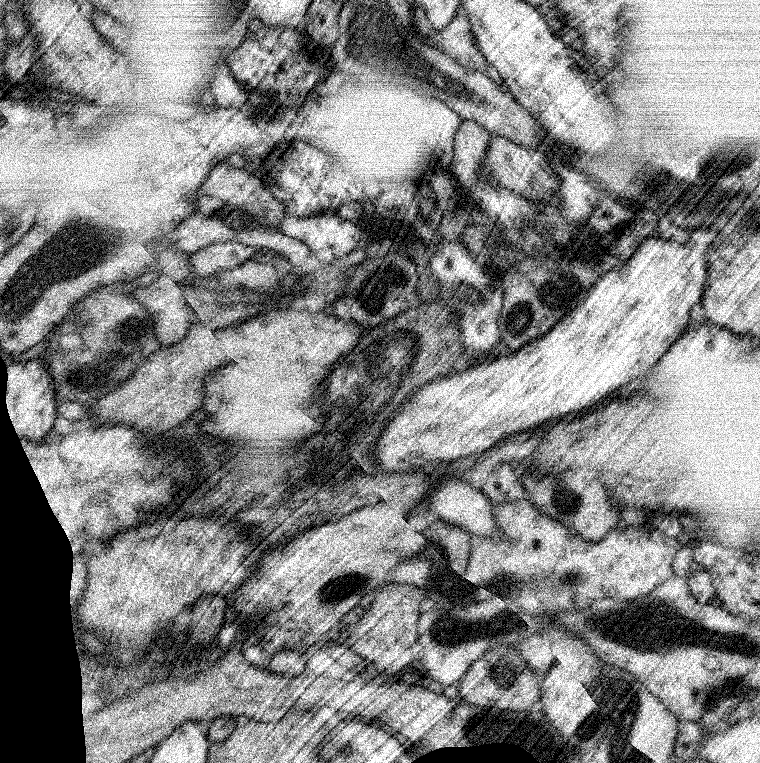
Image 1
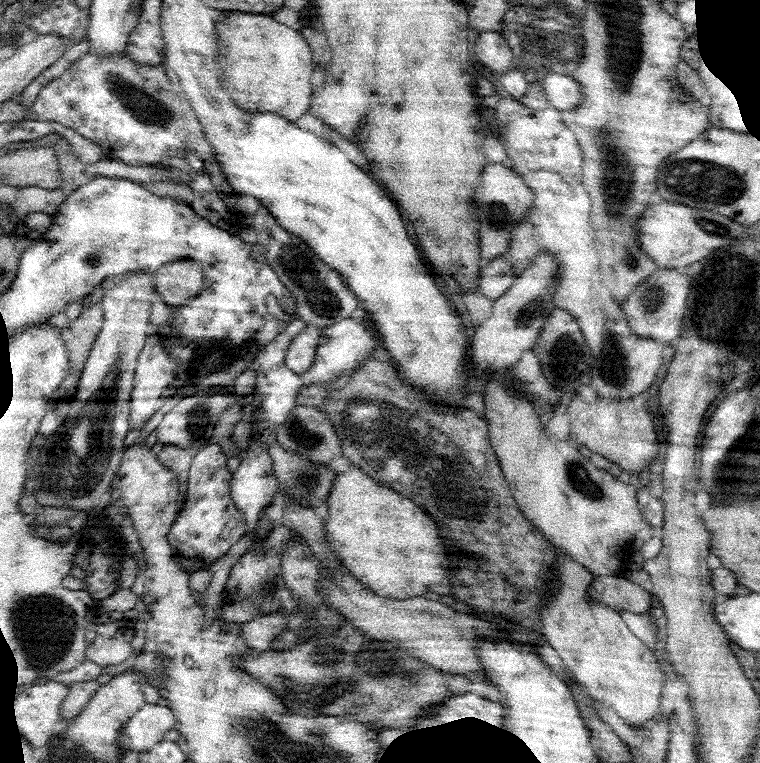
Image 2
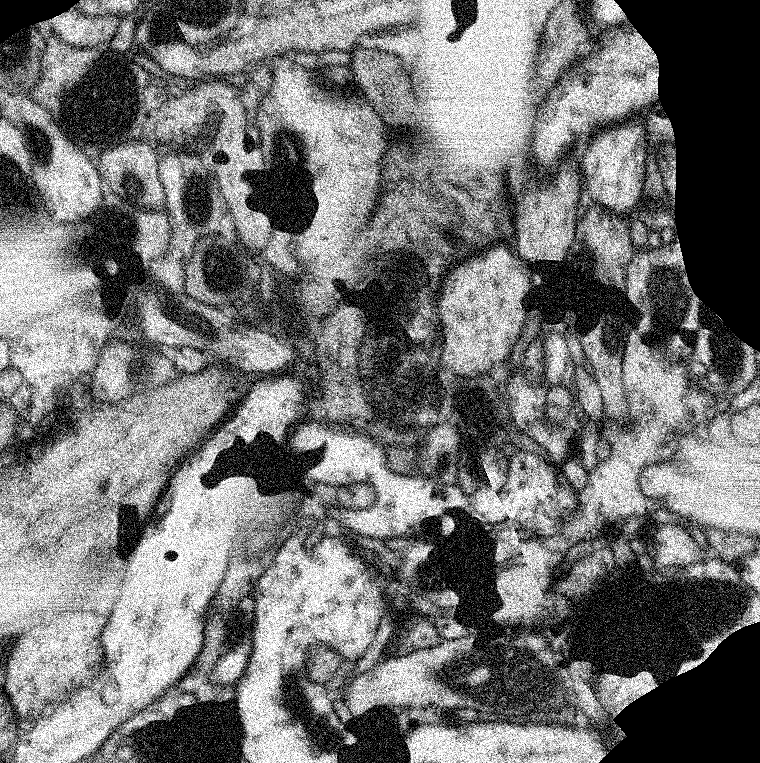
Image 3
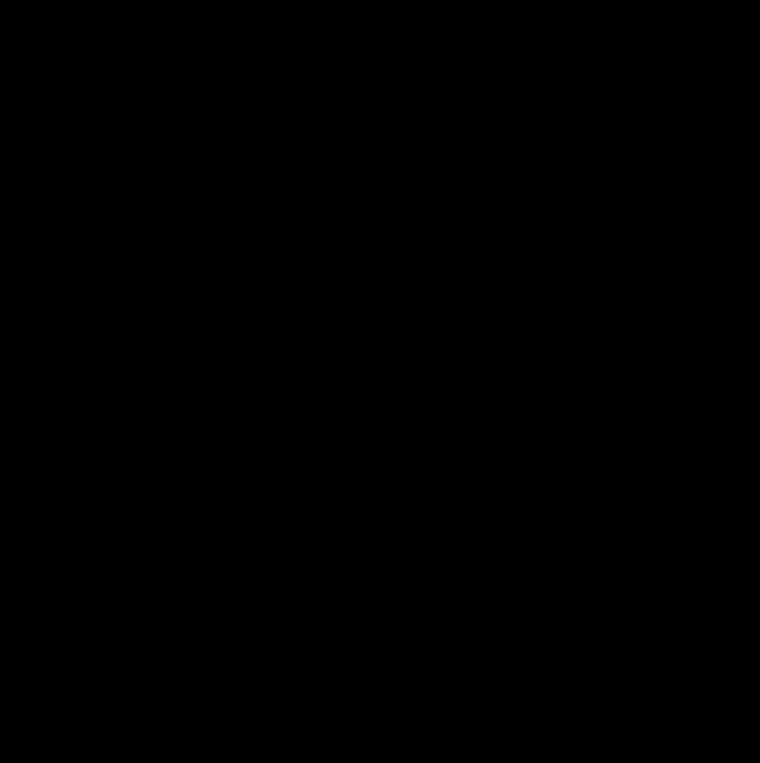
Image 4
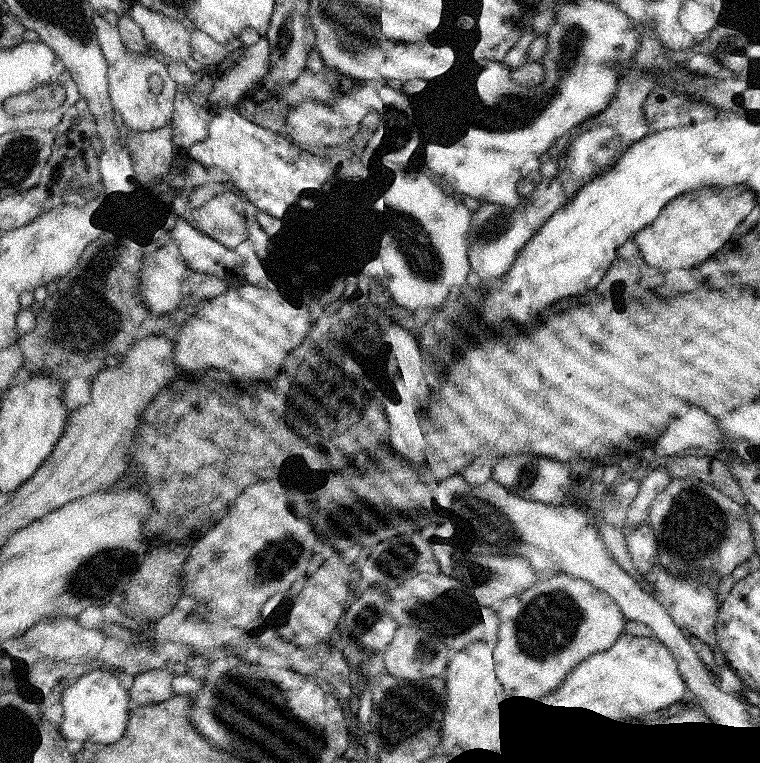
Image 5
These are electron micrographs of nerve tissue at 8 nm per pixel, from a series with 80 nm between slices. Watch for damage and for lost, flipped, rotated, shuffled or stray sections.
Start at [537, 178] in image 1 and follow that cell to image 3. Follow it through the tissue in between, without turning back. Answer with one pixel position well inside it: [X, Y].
[322, 666]

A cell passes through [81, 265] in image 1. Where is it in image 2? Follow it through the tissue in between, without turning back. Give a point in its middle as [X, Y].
[217, 711]

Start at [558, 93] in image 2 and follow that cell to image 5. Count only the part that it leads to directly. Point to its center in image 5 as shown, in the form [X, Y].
[641, 541]

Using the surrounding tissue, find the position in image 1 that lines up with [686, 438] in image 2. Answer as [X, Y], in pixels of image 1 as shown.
[370, 706]

